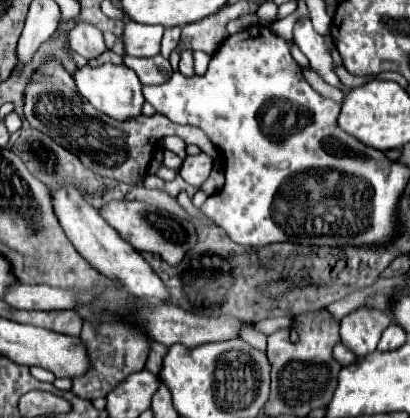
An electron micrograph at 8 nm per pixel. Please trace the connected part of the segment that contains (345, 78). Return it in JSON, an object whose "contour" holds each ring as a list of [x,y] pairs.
{"contour":[[[336,67],[336,73],[338,73],[340,81],[344,85],[348,85],[348,87],[360,87],[360,85],[364,85],[364,83],[368,83],[372,79],[372,77],[356,77],[356,75],[350,75],[344,67]]]}

